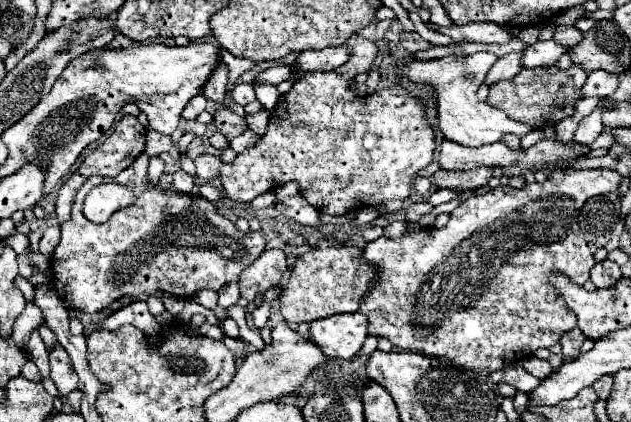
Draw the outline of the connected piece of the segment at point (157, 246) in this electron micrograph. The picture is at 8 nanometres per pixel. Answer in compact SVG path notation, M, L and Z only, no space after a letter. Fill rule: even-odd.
M140 154L130 168L126 168L120 176L108 178L108 176L92 176L84 182L84 186L78 190L72 216L68 222L60 226L62 238L60 244L54 250L54 256L50 260L52 270L56 272L56 278L52 284L56 284L56 290L64 304L68 308L84 310L84 312L98 312L110 302L118 300L120 296L138 296L138 294L156 294L156 290L174 294L174 296L194 296L202 288L220 290L228 282L236 282L240 272L248 268L264 250L264 232L240 232L228 218L224 218L218 208L204 200L198 194L170 194L162 192L156 186L148 186L146 170L148 170L148 154ZM104 182L116 182L122 186L128 186L136 200L128 208L120 208L112 214L112 218L104 224L94 224L82 214L84 198L86 194L104 184Z

